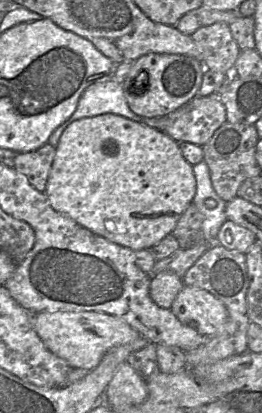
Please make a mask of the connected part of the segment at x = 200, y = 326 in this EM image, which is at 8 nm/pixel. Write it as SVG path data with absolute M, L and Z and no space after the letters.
M185 285L176 296L170 310L183 325L193 328L202 336L214 336L221 332L228 319L227 308L220 300L203 289Z

